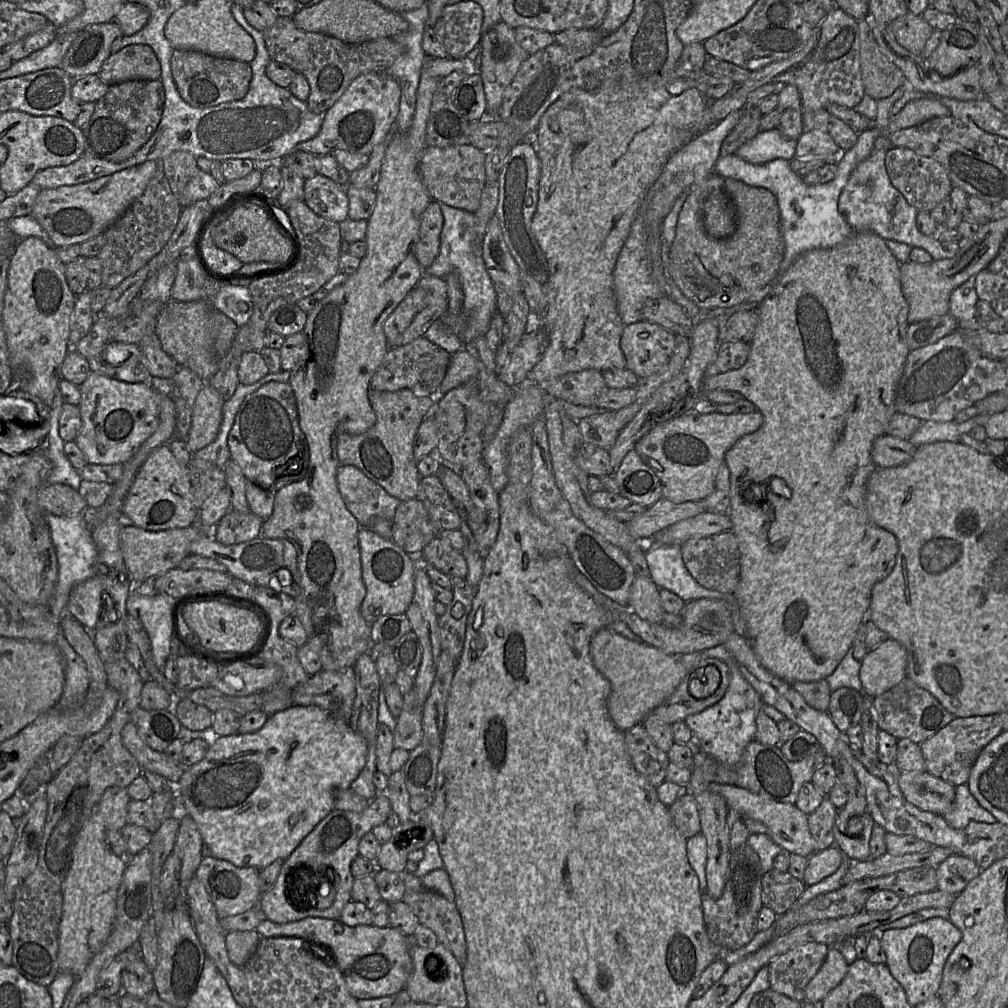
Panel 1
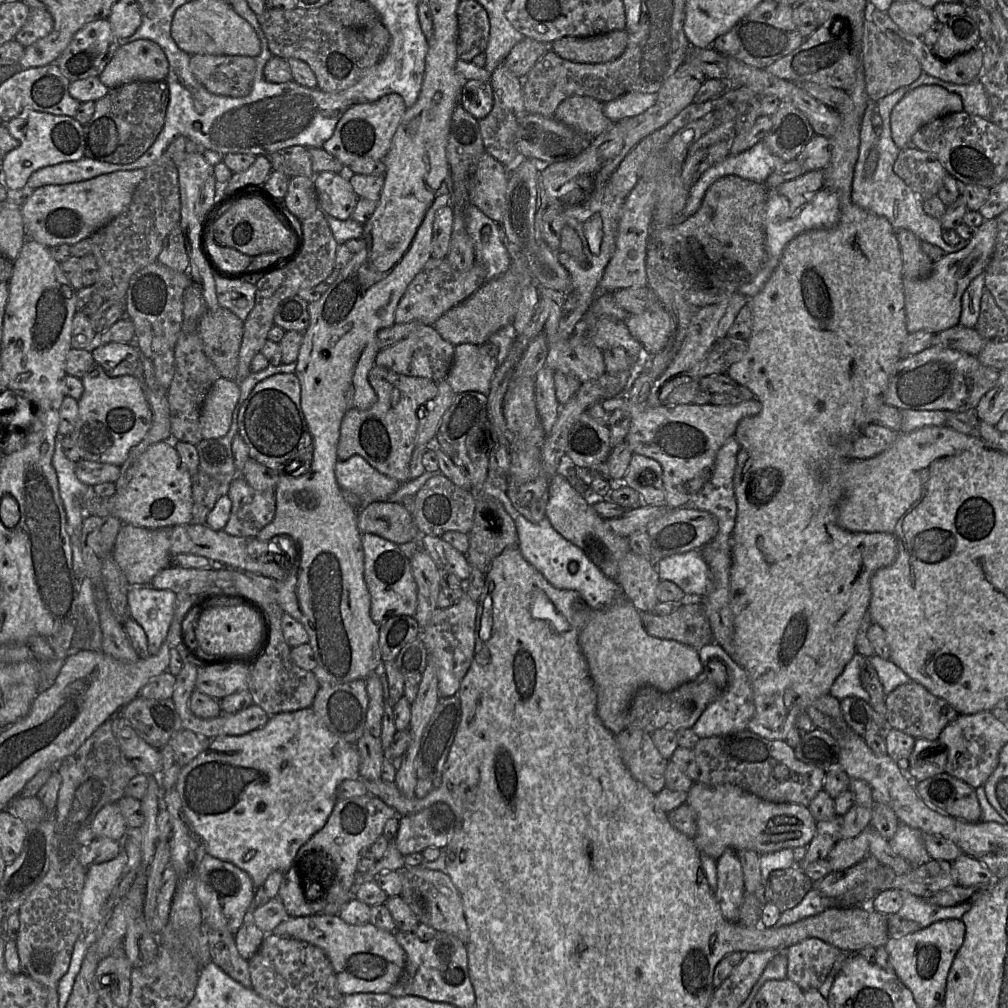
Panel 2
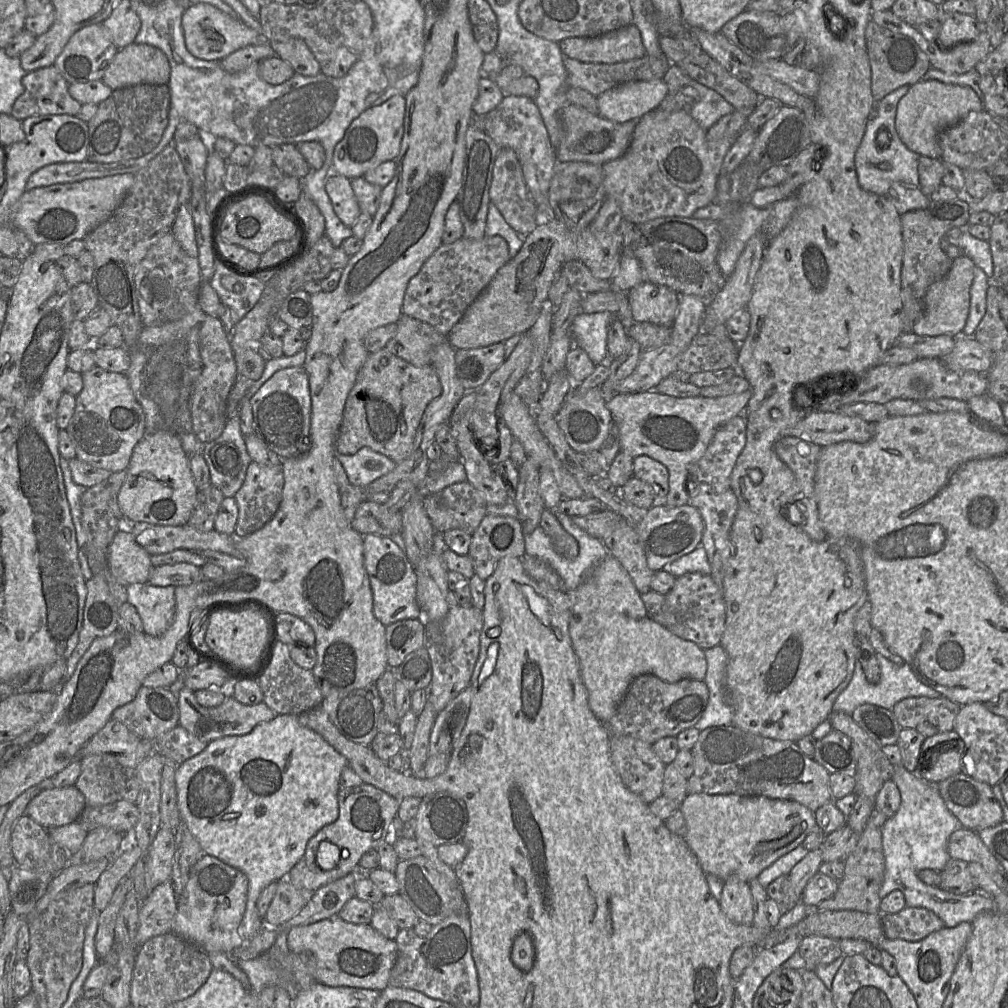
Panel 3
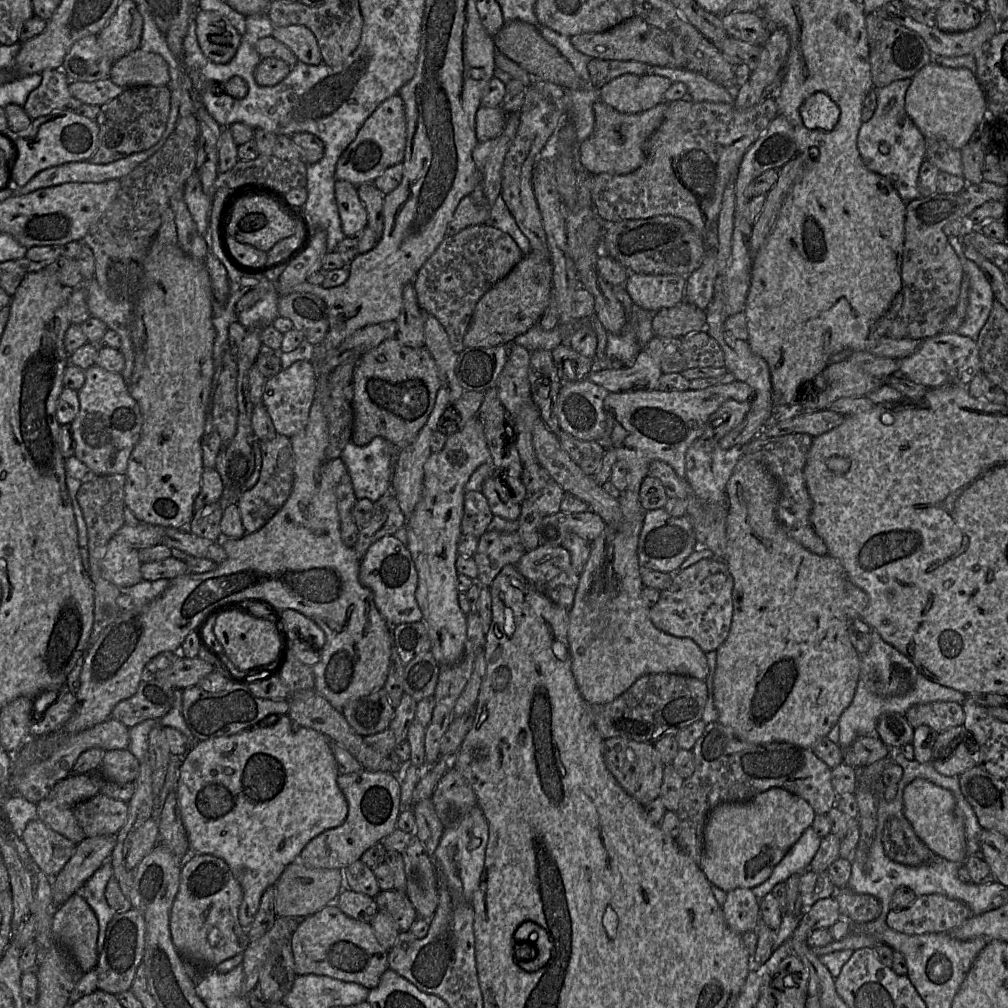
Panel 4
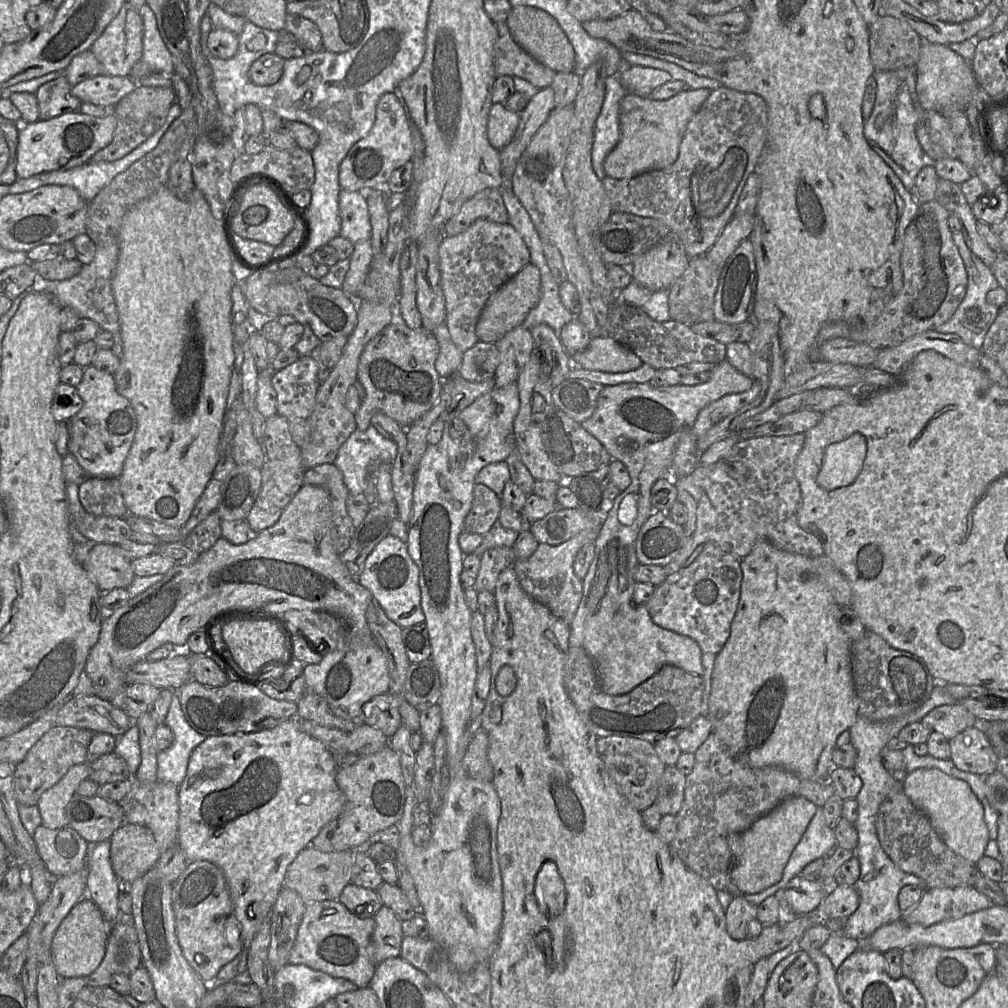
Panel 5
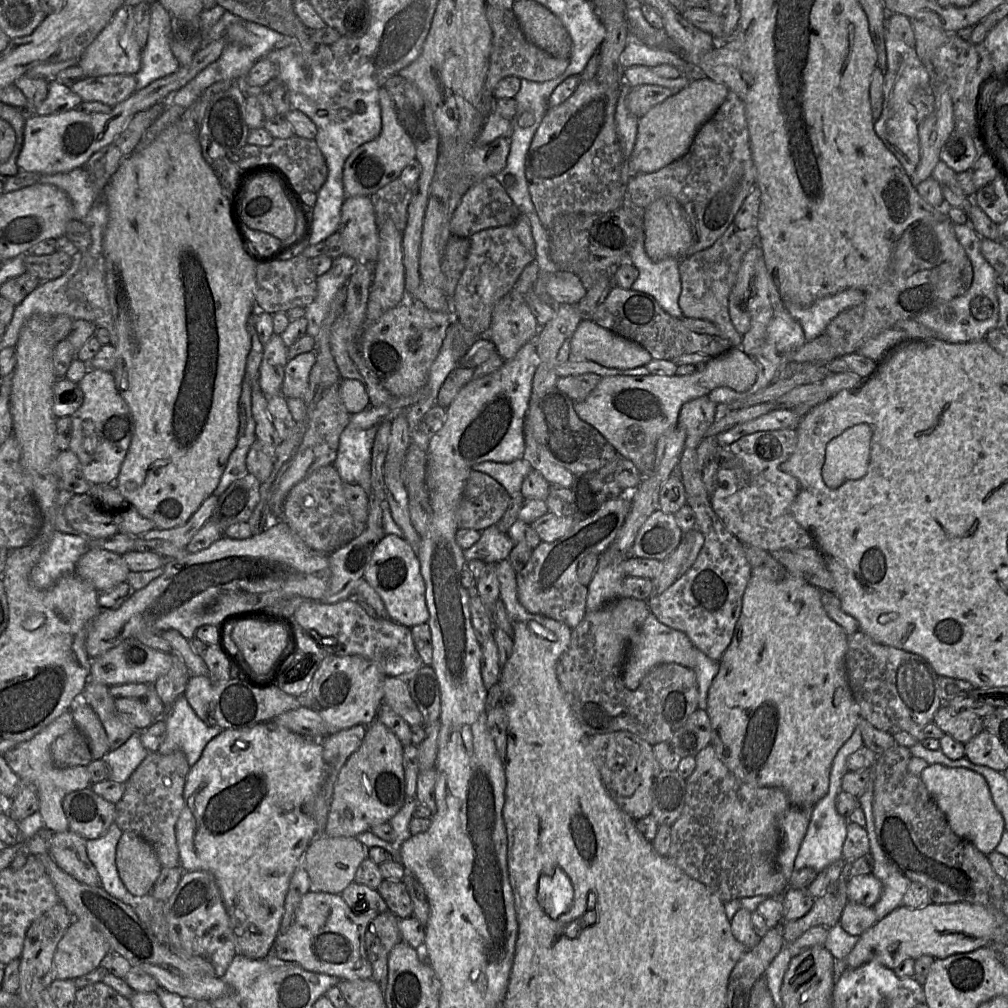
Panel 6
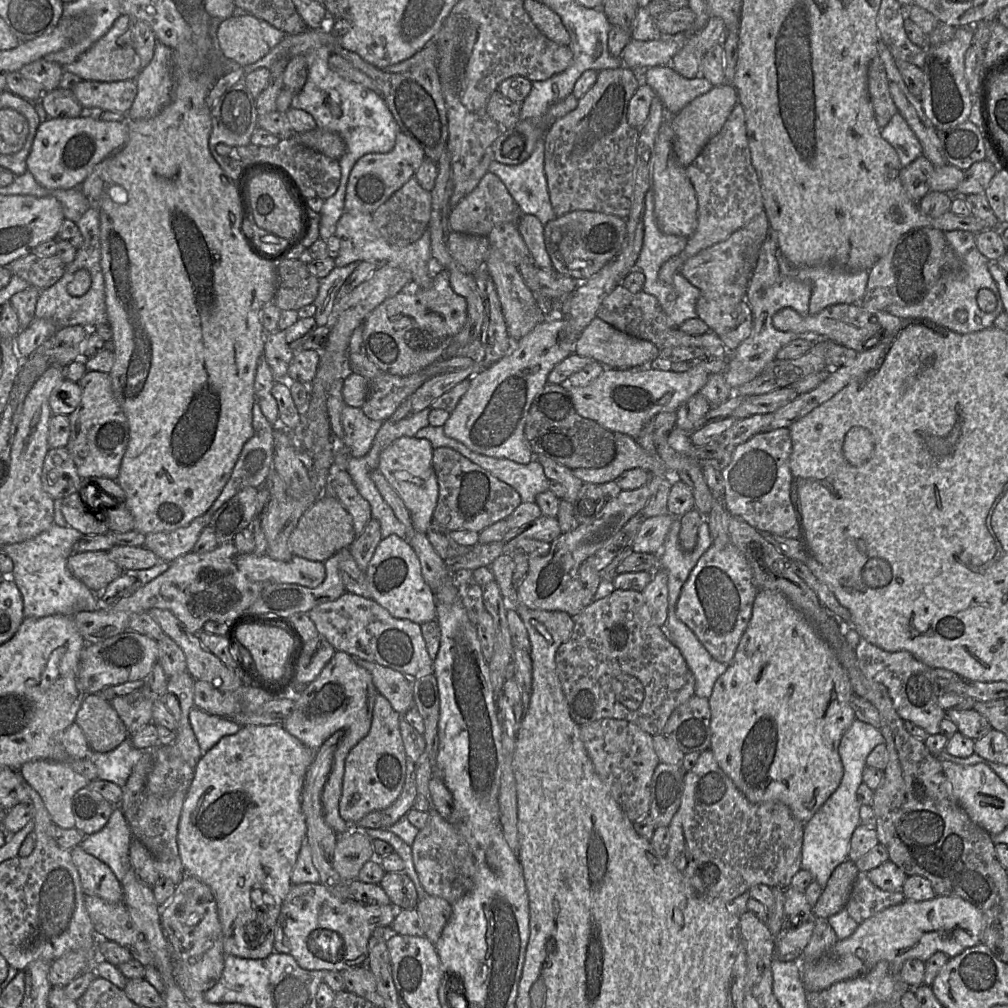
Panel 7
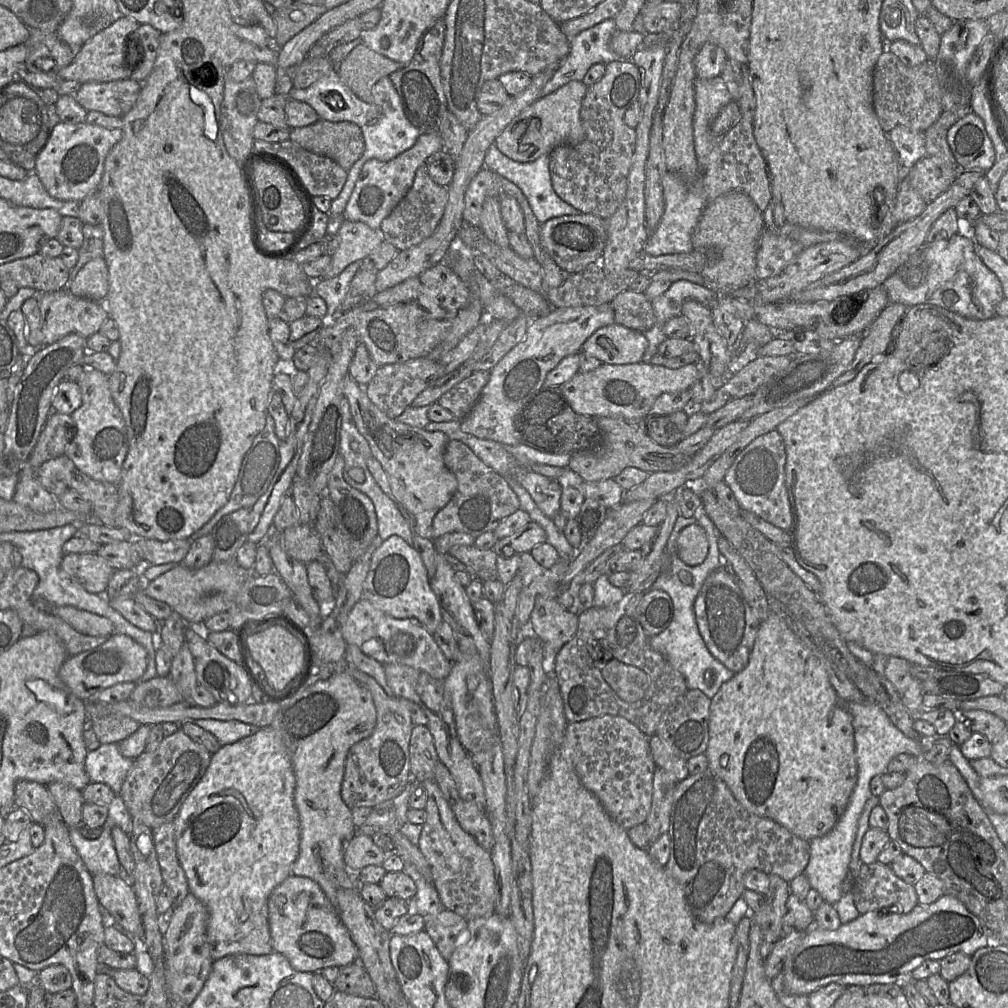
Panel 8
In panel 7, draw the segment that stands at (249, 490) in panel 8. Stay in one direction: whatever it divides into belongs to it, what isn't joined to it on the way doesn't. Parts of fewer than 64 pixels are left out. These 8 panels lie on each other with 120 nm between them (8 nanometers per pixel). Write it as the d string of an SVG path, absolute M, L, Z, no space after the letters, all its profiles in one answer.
M255 400L252 409L253 436L243 445L238 460L233 468L231 476L224 486L222 492L205 513L206 520L210 520L213 514L236 493L246 487L259 488L263 486L273 465L274 453L274 428L261 411L259 403Z

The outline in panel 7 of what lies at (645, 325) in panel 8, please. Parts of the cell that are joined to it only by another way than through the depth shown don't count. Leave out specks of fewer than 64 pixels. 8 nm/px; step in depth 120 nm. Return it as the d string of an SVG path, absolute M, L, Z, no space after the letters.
M620 283L602 300L596 317L632 337L650 341L659 351L670 347L695 347L702 350L723 350L725 348L720 337L712 331L703 335L688 335L679 327L671 327L668 316L656 297L642 290L632 293Z

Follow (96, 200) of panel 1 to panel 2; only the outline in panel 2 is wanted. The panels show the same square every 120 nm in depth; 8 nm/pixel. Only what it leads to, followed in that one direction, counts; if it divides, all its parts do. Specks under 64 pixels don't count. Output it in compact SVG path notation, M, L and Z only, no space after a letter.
M145 169L116 171L86 181L64 185L45 185L35 189L26 196L21 207L27 238L33 239L48 248L58 244L73 245L84 238L92 236L129 206L136 187L144 177Z

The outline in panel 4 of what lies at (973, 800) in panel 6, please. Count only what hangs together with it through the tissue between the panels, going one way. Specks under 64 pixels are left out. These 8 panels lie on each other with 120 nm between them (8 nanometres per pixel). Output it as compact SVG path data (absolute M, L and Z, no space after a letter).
M916 778L904 789L903 807L903 814L917 836L937 856L964 865L968 857L965 827L963 821L956 815L956 800L951 791L924 778Z

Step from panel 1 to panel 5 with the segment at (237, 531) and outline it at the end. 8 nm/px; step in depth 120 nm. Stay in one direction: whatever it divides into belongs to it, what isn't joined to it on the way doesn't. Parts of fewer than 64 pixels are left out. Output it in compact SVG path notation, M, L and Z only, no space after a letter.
M276 413L266 419L262 445L266 450L266 459L272 463L272 477L262 485L246 518L252 533L259 533L278 521L284 508L303 485L305 471L301 463L300 448L292 439L289 421L285 417Z

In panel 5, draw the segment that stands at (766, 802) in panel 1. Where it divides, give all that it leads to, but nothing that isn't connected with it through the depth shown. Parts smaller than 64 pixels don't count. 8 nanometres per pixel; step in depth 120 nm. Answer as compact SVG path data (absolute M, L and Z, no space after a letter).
M801 796L782 800L771 812L757 819L747 830L728 836L733 864L731 880L741 894L755 894L782 878L784 868L817 811L817 806Z

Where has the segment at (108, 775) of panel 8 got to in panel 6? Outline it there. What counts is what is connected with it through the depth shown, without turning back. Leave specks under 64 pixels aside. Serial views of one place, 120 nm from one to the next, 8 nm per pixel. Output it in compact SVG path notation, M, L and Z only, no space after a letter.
M136 730L122 746L102 758L110 766L109 779L125 783L148 754L149 750L141 741L141 732Z

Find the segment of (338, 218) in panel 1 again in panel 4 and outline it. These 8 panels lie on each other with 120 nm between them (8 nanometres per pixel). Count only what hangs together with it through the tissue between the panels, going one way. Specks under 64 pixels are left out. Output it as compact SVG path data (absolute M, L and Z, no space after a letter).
M336 180L335 198L341 219L342 231L347 237L356 237L368 225L368 214L357 186L346 180Z

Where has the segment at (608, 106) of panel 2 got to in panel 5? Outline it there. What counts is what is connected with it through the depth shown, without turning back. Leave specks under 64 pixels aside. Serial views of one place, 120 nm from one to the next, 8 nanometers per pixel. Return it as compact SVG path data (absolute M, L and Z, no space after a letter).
M625 66L618 75L618 79L628 93L639 97L649 97L656 88L672 81L672 76L659 69Z

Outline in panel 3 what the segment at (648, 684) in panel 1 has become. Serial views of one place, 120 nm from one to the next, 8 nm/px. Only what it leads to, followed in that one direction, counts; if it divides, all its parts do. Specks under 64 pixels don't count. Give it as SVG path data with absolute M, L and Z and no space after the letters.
M608 554L572 593L569 634L587 690L588 705L601 723L612 718L632 681L642 674L651 674L669 683L682 679L704 681L707 671L704 650L652 620L630 575L615 557Z

